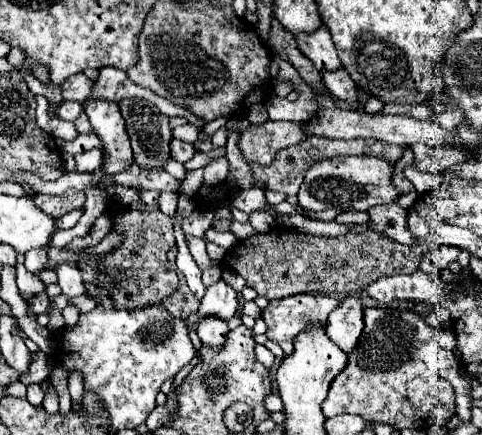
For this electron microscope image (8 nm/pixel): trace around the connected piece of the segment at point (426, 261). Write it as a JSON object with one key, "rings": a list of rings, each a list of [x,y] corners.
{"rings":[[[438,246],[424,254],[418,270],[428,272],[428,274],[436,272],[436,270],[444,270],[450,262],[454,262],[458,258],[458,254],[460,254],[460,250],[454,246]]]}

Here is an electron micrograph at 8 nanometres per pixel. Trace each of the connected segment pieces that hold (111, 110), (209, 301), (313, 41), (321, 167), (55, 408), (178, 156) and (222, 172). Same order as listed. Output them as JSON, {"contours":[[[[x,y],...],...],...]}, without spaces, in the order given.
{"contours":[[[[88,100],[84,104],[84,112],[88,114],[90,118],[90,124],[94,128],[94,132],[98,134],[98,138],[104,142],[104,168],[106,168],[106,174],[116,174],[116,172],[122,172],[128,168],[128,164],[132,162],[132,148],[130,148],[130,140],[126,136],[126,126],[122,124],[122,114],[118,112],[118,104],[116,102],[110,102],[110,100]]],[[[218,280],[216,284],[208,286],[208,290],[200,302],[202,304],[196,312],[198,320],[214,316],[214,318],[222,318],[228,322],[236,314],[236,308],[238,308],[238,296],[224,280]]],[[[322,26],[318,32],[312,32],[310,36],[298,36],[296,44],[298,44],[298,50],[308,60],[312,60],[312,64],[318,72],[342,68],[342,62],[336,54],[334,42],[332,42],[330,32],[328,32],[326,26]]],[[[336,156],[314,162],[300,186],[298,204],[306,210],[320,212],[328,208],[336,210],[370,210],[376,204],[390,204],[398,200],[398,192],[392,184],[394,164],[386,160],[378,160],[374,156]]],[[[50,387],[45,393],[42,407],[48,414],[57,414],[59,412],[59,397],[53,387]]],[[[172,138],[170,140],[170,154],[172,154],[172,158],[174,160],[178,160],[178,162],[188,162],[192,156],[194,156],[194,146],[192,144],[188,144],[188,142],[182,142],[182,140],[176,140],[176,138]]],[[[214,158],[206,168],[204,168],[204,180],[210,186],[218,186],[228,178],[228,160],[226,158]]]]}

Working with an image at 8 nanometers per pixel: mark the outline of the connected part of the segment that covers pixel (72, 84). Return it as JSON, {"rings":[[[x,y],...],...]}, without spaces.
{"rings":[[[74,74],[70,76],[70,80],[66,80],[62,84],[64,90],[64,100],[76,100],[76,102],[86,102],[92,94],[94,88],[94,80],[86,78],[84,74]]]}

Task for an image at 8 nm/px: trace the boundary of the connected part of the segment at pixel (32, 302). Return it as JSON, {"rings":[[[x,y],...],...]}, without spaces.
{"rings":[[[38,292],[38,294],[34,294],[34,296],[30,296],[28,300],[26,300],[26,306],[28,306],[28,310],[32,312],[32,314],[42,314],[46,308],[48,308],[48,296],[46,296],[46,292]]]}

